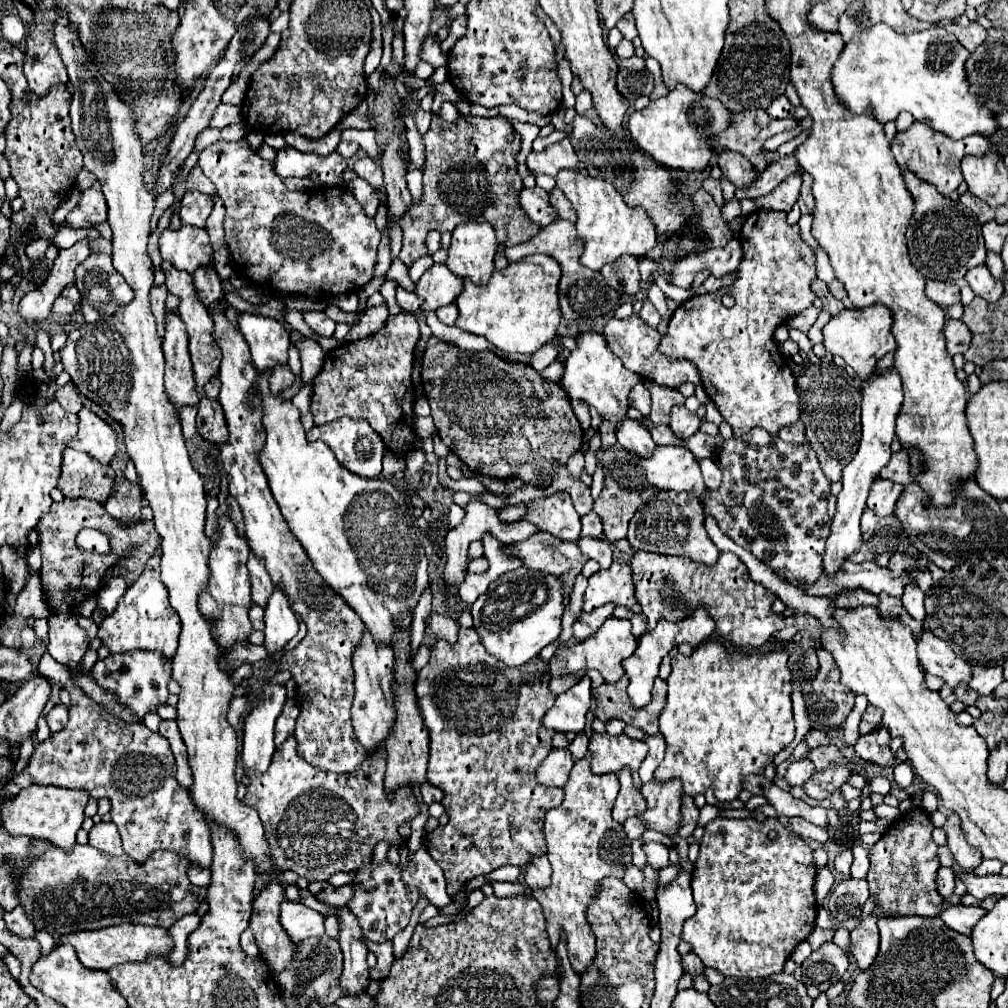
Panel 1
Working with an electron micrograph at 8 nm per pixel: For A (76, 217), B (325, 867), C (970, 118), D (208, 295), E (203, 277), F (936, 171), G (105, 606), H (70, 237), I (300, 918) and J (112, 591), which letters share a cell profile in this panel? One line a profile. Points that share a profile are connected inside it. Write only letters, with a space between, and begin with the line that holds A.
A
B
C
D E
F
G J
H
I

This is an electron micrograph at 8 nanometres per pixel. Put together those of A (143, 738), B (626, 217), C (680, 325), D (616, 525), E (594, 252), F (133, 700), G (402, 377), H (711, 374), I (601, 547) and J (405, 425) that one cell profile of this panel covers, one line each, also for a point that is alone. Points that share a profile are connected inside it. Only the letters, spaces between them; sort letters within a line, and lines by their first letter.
A
B E
C H
D
F
G J
I

